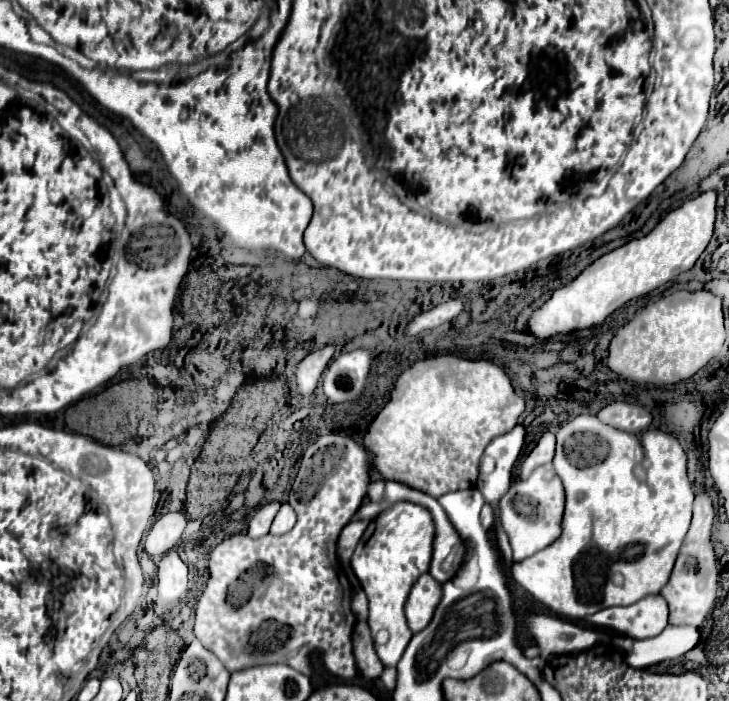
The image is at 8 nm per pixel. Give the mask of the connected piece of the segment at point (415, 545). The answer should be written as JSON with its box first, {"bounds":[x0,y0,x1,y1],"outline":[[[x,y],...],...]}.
{"bounds":[352,503,434,667],"outline":[[[398,503],[368,525],[354,551],[352,569],[368,597],[370,631],[374,637],[380,629],[386,629],[390,635],[386,643],[374,643],[376,655],[384,665],[396,667],[412,637],[404,617],[404,603],[414,581],[430,569],[432,539],[434,523],[430,513],[414,503]]]}

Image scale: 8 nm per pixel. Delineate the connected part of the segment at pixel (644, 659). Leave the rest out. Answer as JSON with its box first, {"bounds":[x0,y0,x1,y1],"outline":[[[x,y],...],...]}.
{"bounds":[612,625,700,669],"outline":[[[666,625],[660,635],[648,639],[630,639],[622,635],[612,637],[612,643],[622,653],[624,661],[636,669],[678,659],[694,649],[698,641],[700,631],[692,625]]]}

